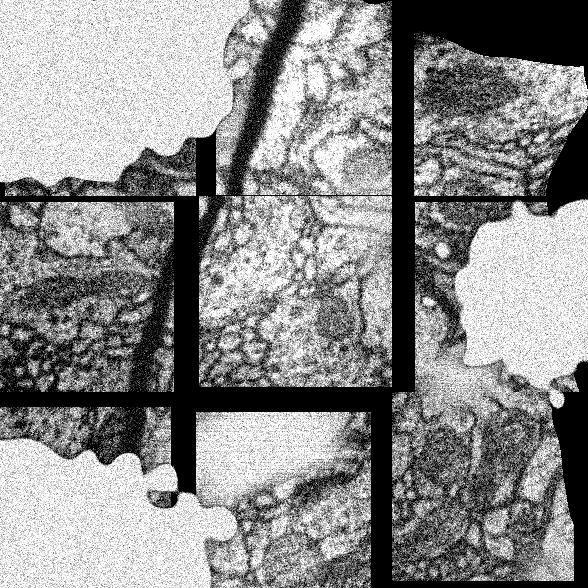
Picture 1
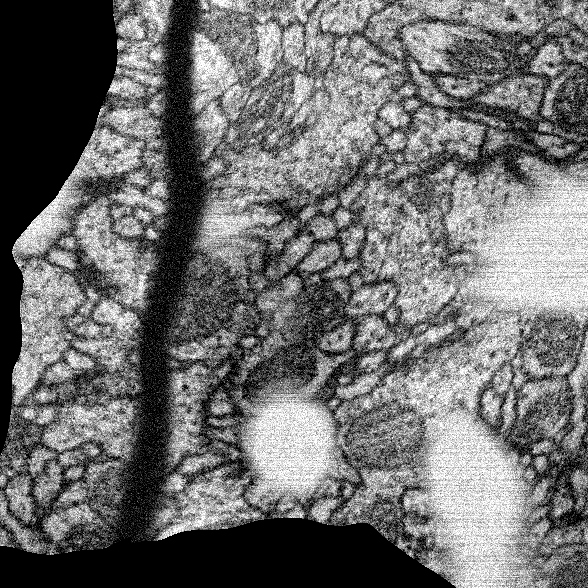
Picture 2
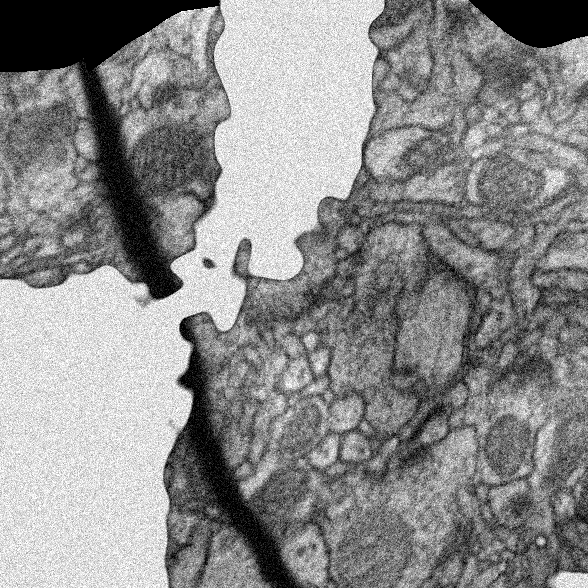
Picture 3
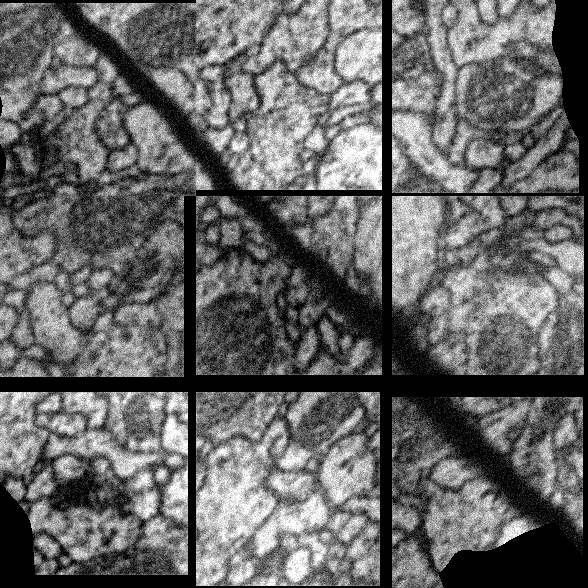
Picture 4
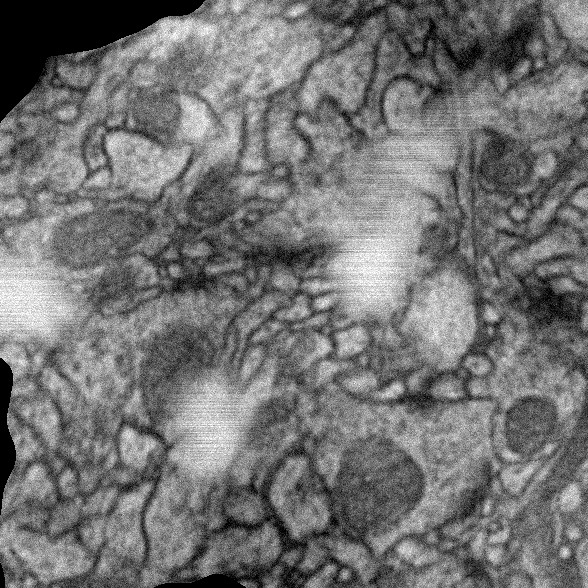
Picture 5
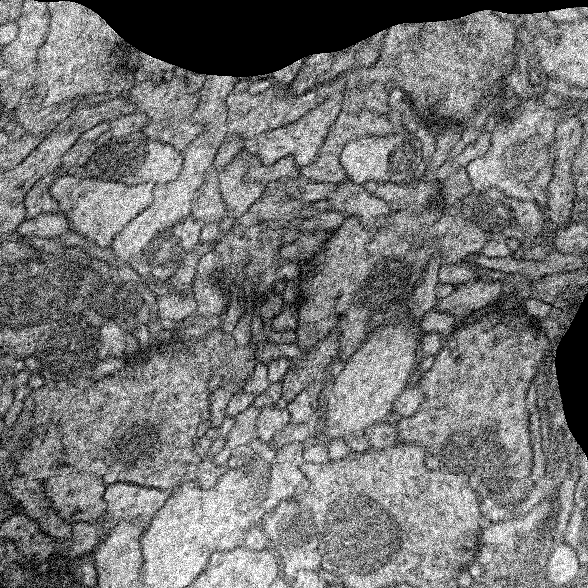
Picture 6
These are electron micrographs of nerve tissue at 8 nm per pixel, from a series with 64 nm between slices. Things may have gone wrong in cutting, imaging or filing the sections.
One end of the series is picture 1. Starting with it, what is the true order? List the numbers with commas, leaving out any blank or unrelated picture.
1, 2, 3, 4, 5, 6

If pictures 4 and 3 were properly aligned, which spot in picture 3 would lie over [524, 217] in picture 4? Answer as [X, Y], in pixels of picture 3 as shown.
[536, 313]

